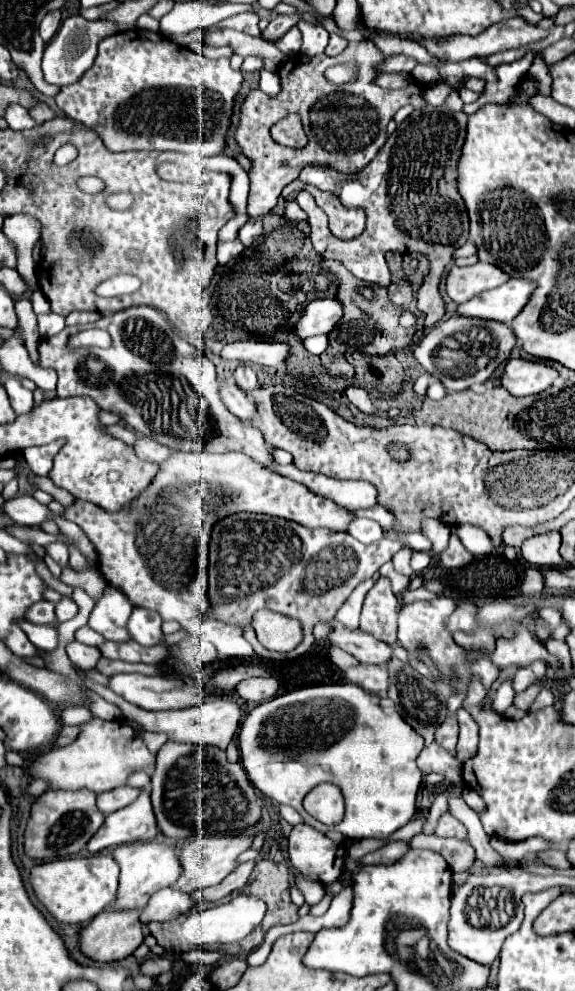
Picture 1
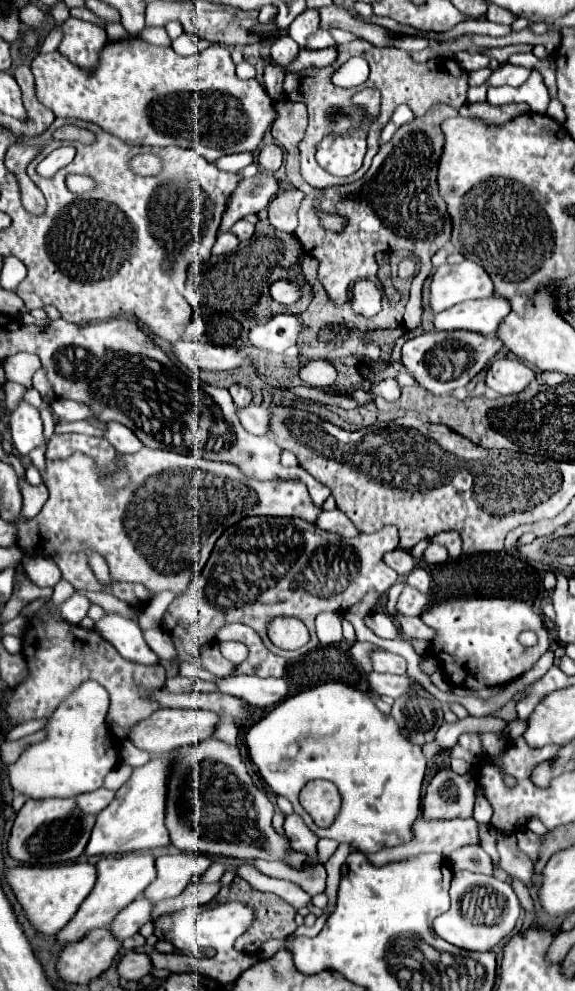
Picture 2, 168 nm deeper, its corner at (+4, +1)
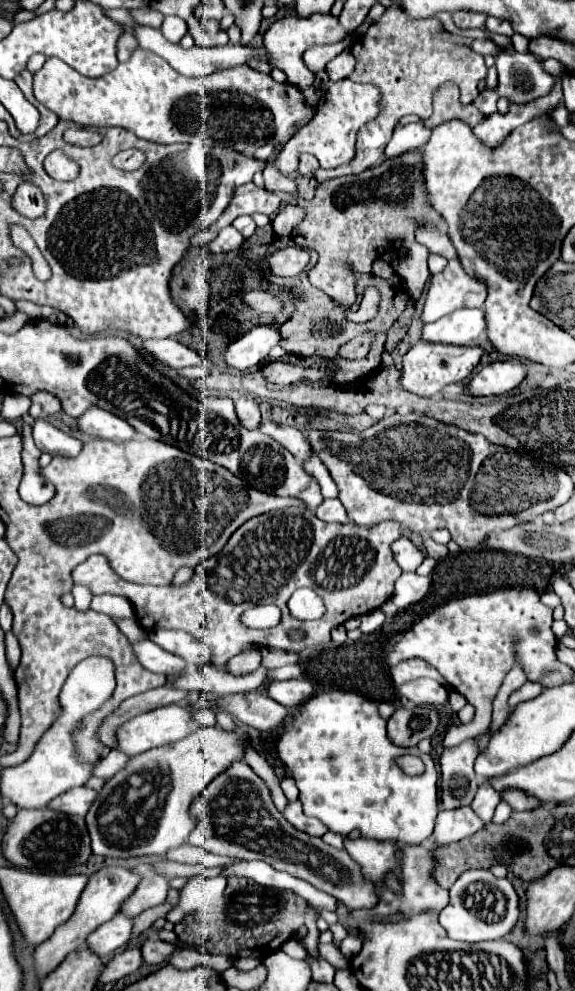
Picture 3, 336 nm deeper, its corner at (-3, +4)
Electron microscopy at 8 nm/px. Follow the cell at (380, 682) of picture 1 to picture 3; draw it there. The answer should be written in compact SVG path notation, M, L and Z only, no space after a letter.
M428 678L408 682L408 684L400 686L398 692L400 692L400 696L406 696L410 702L414 702L418 706L440 708L440 706L448 704L448 690L440 682L428 680Z

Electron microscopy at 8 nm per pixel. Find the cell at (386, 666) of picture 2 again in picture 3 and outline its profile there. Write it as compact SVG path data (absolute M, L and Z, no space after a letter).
M408 660L408 662L400 662L400 666L394 666L392 668L392 680L400 686L400 684L406 684L406 682L410 682L410 680L416 680L416 678L434 678L434 680L438 680L438 682L442 682L442 684L448 684L446 680L444 680L444 676L434 668L434 666L430 666L428 662L424 662L424 660Z

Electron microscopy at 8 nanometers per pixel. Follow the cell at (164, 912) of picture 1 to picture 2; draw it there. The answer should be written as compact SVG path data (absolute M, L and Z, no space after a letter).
M139 897L137 901L133 901L111 923L113 935L121 937L121 941L127 937L133 937L145 923L149 923L153 919L153 907L155 907L155 903L149 901L147 897Z

